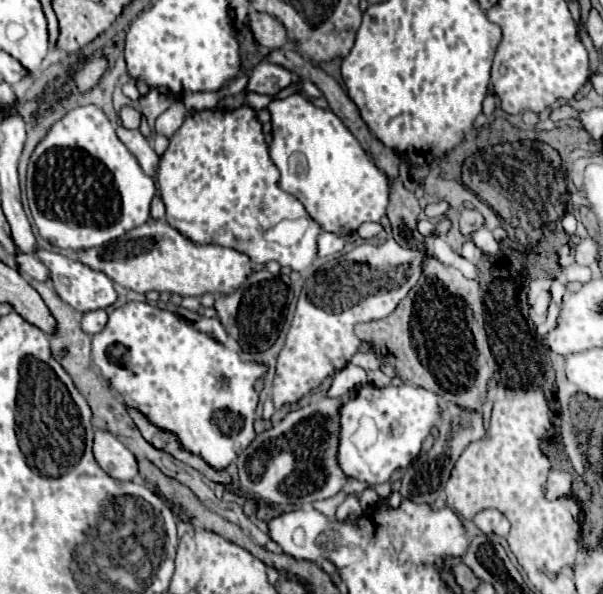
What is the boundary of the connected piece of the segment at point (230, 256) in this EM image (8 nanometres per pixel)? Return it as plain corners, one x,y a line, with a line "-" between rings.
151,219
147,225
133,229
109,245
81,249
77,251
77,257
87,267
105,273
113,283
137,293
167,291
183,297
201,297
203,293
233,293
253,273
247,255
213,243
197,245
171,227
165,219

